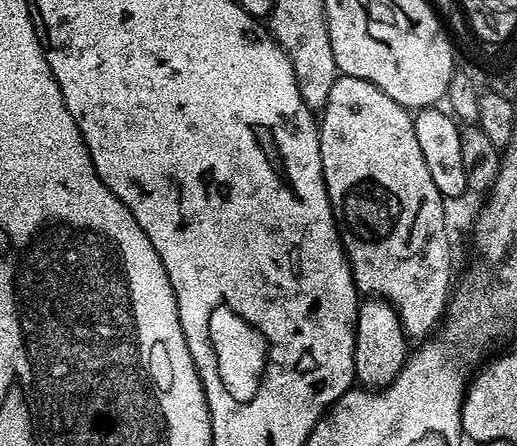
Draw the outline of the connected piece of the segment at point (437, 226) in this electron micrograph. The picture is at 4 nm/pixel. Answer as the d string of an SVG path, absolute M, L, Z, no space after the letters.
M340 75L338 79L333 81L333 89L329 89L329 101L321 112L319 140L321 141L323 176L329 193L329 201L337 216L339 237L343 241L343 248L351 266L355 288L358 289L360 296L383 299L386 303L390 303L399 315L403 332L407 334L408 340L426 340L440 326L447 310L449 296L453 291L453 279L451 283L451 235L447 232L447 211L443 208L445 200L442 193L437 189L437 185L433 185L433 177L429 174L429 165L425 165L425 157L421 154L421 144L417 141L412 112L408 108L402 107L397 101L393 101L393 97L389 97L389 93L381 93L381 89L377 89L377 85L373 85L361 77Z

